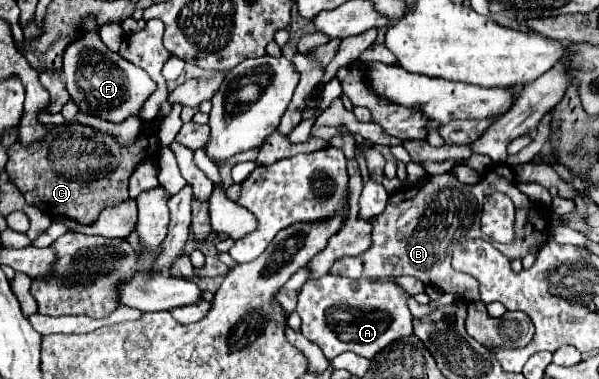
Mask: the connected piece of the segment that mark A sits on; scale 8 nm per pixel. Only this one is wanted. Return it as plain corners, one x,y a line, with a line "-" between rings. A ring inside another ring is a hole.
324,275
306,281
298,295
296,311
302,319
302,333
316,343
328,359
344,351
354,351
366,359
376,357
392,341
412,335
412,313
408,309
410,295
394,281
396,277
380,279
348,279
338,275
-
340,311
372,311
372,313
346,313

